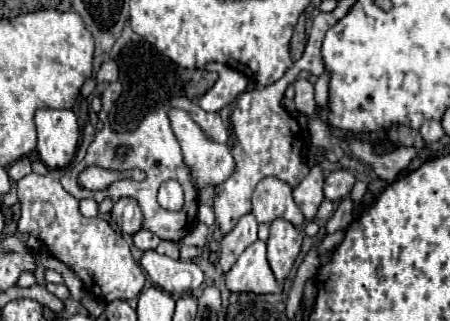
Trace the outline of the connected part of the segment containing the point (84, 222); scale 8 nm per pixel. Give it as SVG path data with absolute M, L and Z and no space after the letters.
M51 171L47 175L29 173L17 181L17 195L21 201L21 219L17 231L37 237L49 253L65 263L81 281L87 293L109 301L129 301L145 287L145 273L133 259L127 241L107 223L103 217L83 217L79 211L79 199L61 187L61 173Z

